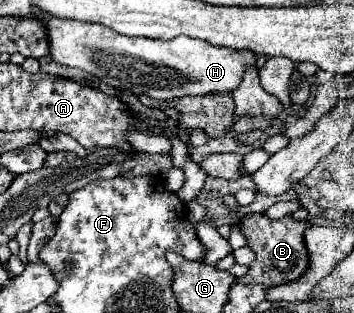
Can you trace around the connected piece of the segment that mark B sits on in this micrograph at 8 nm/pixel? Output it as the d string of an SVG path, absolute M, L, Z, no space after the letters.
M251 213L245 215L239 223L241 231L247 237L247 245L255 251L257 259L255 263L249 267L247 275L241 277L239 281L243 283L261 283L265 287L273 287L279 283L289 283L299 279L307 265L309 265L309 255L305 249L305 239L303 239L303 231L309 227L307 221L297 221L293 217L283 217L283 219L269 219L263 213Z

